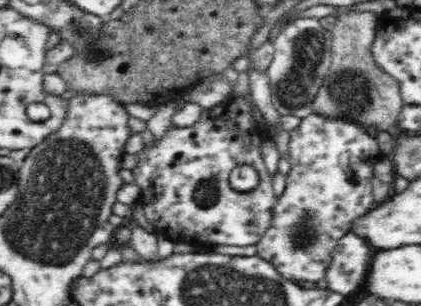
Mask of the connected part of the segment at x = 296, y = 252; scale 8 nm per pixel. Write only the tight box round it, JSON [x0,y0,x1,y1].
[256,113,387,283]

